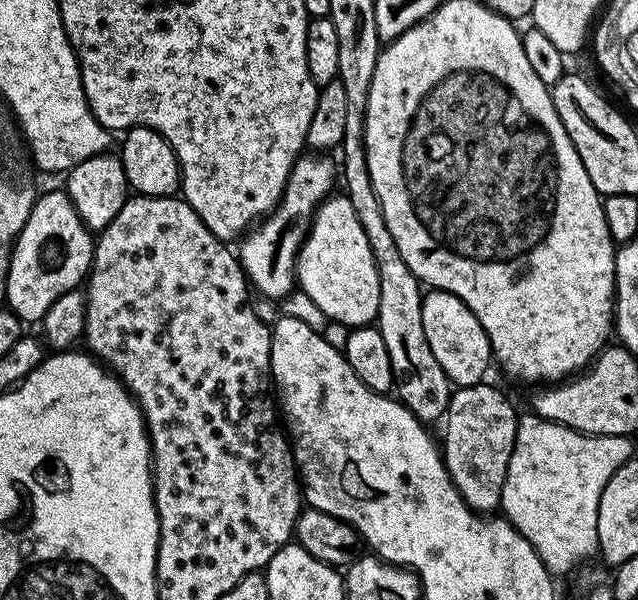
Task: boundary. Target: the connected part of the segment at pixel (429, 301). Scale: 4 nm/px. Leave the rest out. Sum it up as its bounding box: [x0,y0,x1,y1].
[422,290,493,388]

